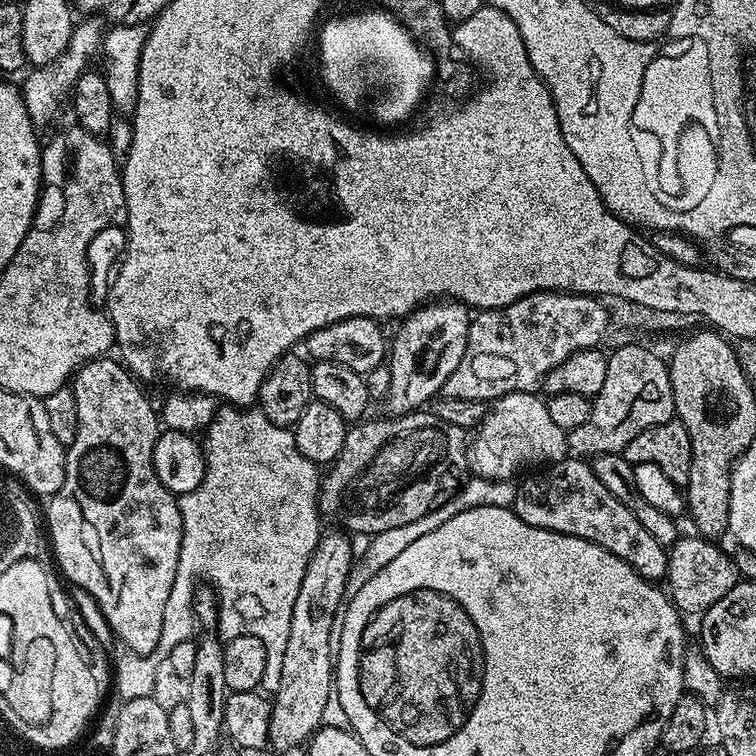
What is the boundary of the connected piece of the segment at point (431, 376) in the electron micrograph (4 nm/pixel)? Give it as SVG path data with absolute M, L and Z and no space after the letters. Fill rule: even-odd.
M447 298L437 299L435 302L429 302L420 305L414 309L410 315L403 317L399 321L400 329L396 332L396 337L390 340L390 355L386 363L390 370L390 394L386 401L386 407L389 408L393 417L405 416L408 412L415 412L423 409L428 399L441 395L446 378L458 370L458 362L462 362L462 354L466 350L468 341L468 326L470 323L470 312L465 305Z

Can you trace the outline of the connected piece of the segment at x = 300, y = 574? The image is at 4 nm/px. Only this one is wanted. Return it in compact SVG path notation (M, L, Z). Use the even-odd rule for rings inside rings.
M236 406L217 407L210 426L203 433L202 451L202 482L178 500L182 526L178 568L170 598L166 598L166 614L162 614L162 632L156 652L166 654L178 646L178 642L193 639L196 576L205 576L218 601L219 630L228 638L253 636L266 646L266 674L262 674L262 685L274 686L282 674L282 654L286 650L294 598L298 598L298 586L302 586L306 566L322 535L322 517L318 511L322 476L316 473L319 472L317 465L298 452L293 429L270 422L256 406L243 410Z

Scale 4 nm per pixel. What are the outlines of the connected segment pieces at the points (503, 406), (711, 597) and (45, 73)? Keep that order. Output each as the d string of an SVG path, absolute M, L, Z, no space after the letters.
M533 391L512 392L491 403L475 429L475 438L470 442L469 463L475 475L487 480L512 480L520 468L567 459L567 433L551 419L545 399L536 395Z
M691 535L682 536L669 549L666 584L673 607L683 615L698 616L726 596L742 577L731 553L718 550L715 543L705 537Z
M90 16L84 19L86 21L80 23L80 21L73 27L71 32L70 42L67 43L66 50L62 52L54 60L54 62L45 65L39 65L34 69L31 69L25 75L25 82L22 83L21 96L24 100L24 105L27 108L27 113L30 114L30 118L34 126L43 128L56 114L62 100L64 101L69 97L73 86L76 84L78 78L83 74L84 71L89 69L90 60L96 55L99 55L103 45L103 33L104 26L101 19L96 16Z

